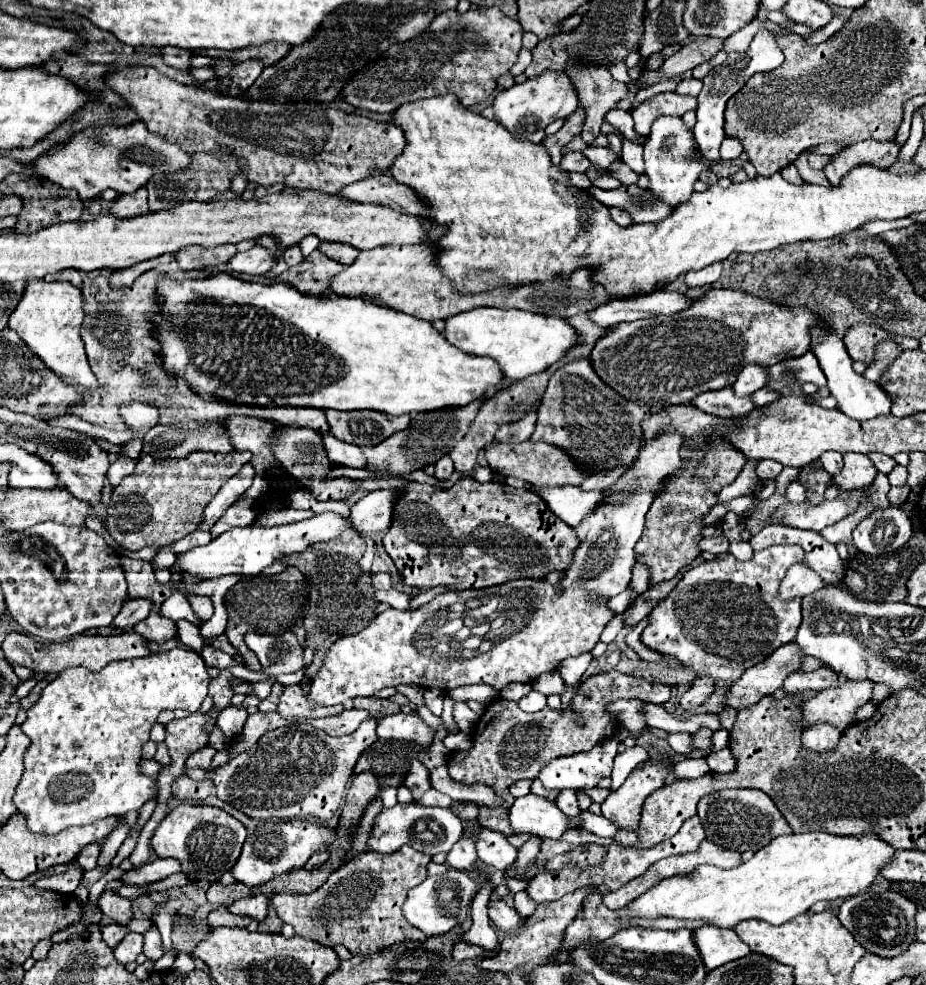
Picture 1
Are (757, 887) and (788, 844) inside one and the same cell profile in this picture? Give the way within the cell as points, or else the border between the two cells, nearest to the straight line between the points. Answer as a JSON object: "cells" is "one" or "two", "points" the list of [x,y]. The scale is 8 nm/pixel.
{"cells":"one","points":[[777,867]]}

